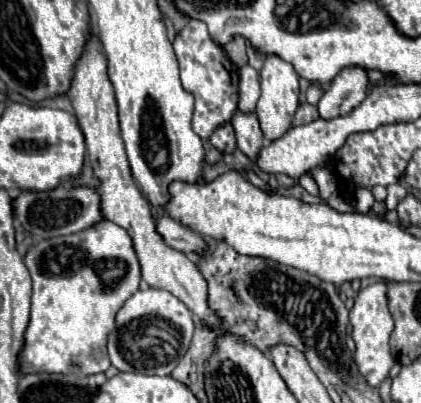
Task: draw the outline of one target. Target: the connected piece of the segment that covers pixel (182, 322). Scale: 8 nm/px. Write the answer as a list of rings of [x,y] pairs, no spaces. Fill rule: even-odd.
[[[138,290],[126,300],[116,316],[116,328],[108,338],[110,362],[122,372],[168,376],[184,358],[192,336],[194,320],[190,318],[190,310],[184,302],[180,302],[168,290]]]

